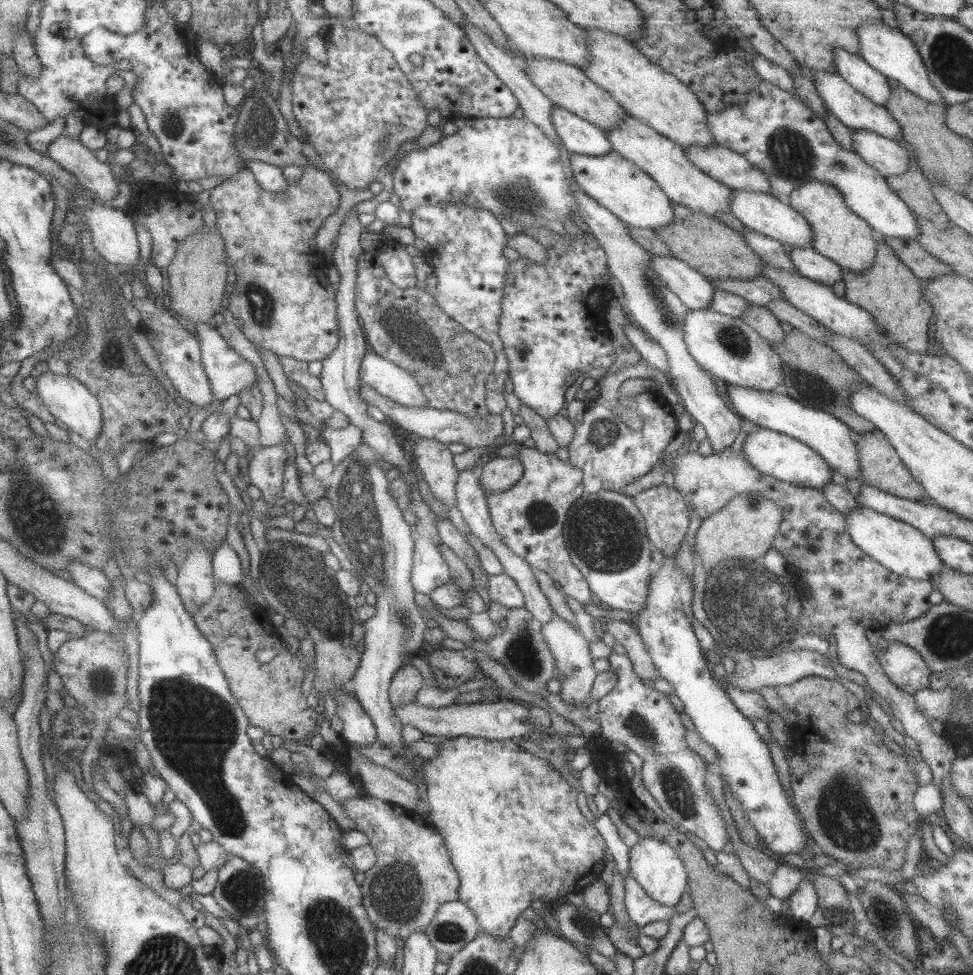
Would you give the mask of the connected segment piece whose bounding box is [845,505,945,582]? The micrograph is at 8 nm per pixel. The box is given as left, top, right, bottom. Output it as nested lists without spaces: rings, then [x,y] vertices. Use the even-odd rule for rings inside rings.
[[[859,505],[845,516],[845,527],[849,539],[861,553],[900,577],[930,582],[935,576],[941,576],[939,572],[945,568],[935,555],[931,540],[905,522]]]

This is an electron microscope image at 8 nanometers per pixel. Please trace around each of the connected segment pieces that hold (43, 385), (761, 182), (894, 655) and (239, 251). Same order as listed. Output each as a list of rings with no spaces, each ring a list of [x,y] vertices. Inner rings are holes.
[[[47,369],[45,373],[36,378],[36,392],[41,402],[46,405],[50,413],[88,442],[96,442],[103,428],[103,411],[99,398],[95,396],[79,380],[71,375],[60,375]]]
[[[689,146],[683,148],[683,153],[693,166],[731,189],[770,194],[764,174],[725,146]]]
[[[891,643],[876,659],[888,680],[903,692],[912,695],[928,686],[931,670],[913,649]]]
[[[305,159],[302,175],[295,184],[289,184],[283,192],[269,192],[254,179],[249,169],[241,169],[209,190],[209,203],[235,274],[233,290],[226,295],[228,310],[235,318],[245,338],[261,349],[277,356],[298,361],[322,361],[338,341],[338,326],[335,308],[335,287],[326,277],[329,259],[315,246],[315,231],[321,223],[336,211],[339,193],[329,175]]]

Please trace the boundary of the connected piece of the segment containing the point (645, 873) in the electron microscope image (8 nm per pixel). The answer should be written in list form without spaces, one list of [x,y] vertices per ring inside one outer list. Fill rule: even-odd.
[[[638,837],[637,842],[630,846],[628,852],[630,875],[639,886],[659,904],[673,907],[679,900],[681,893],[688,886],[683,864],[673,848],[659,839]]]

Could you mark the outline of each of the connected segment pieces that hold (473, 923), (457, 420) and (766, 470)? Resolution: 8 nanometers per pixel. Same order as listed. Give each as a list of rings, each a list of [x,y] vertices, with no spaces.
[[[459,899],[440,904],[424,930],[436,952],[448,955],[457,952],[479,932],[475,915]]]
[[[361,382],[356,388],[357,394],[360,394],[362,401],[367,406],[375,406],[385,416],[386,421],[392,422],[407,430],[407,432],[422,438],[429,438],[440,442],[441,444],[451,444],[451,442],[459,442],[467,448],[479,448],[491,445],[492,442],[503,434],[503,420],[499,414],[487,413],[485,416],[476,416],[473,420],[466,418],[464,414],[453,412],[452,410],[437,410],[436,408],[411,408],[410,406],[401,406],[391,399],[387,399],[376,390],[373,390],[367,384]]]
[[[750,424],[748,428],[750,429],[742,440],[741,450],[747,462],[750,462],[757,472],[791,483],[793,486],[817,490],[821,490],[825,483],[831,481],[830,466],[800,440],[753,424]]]

